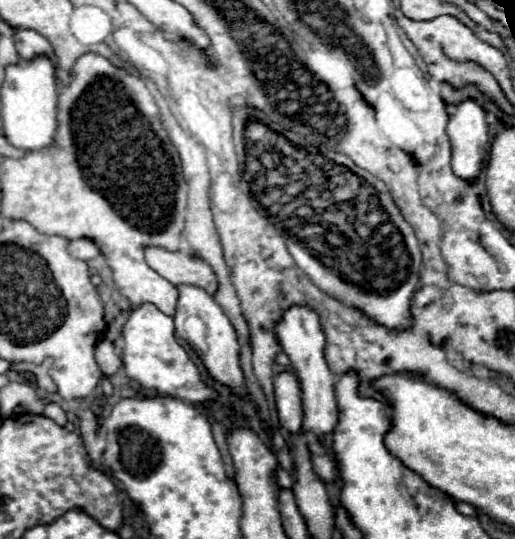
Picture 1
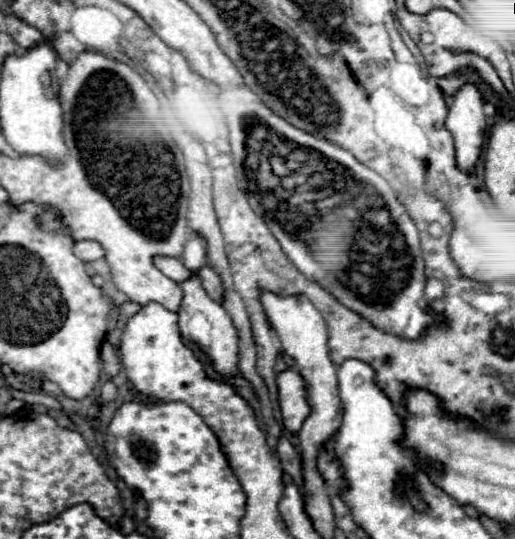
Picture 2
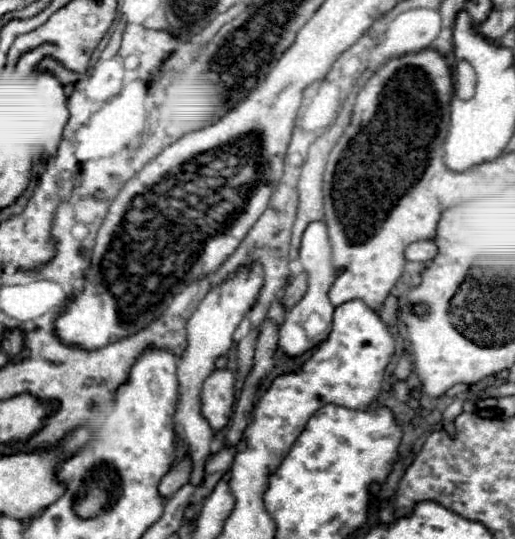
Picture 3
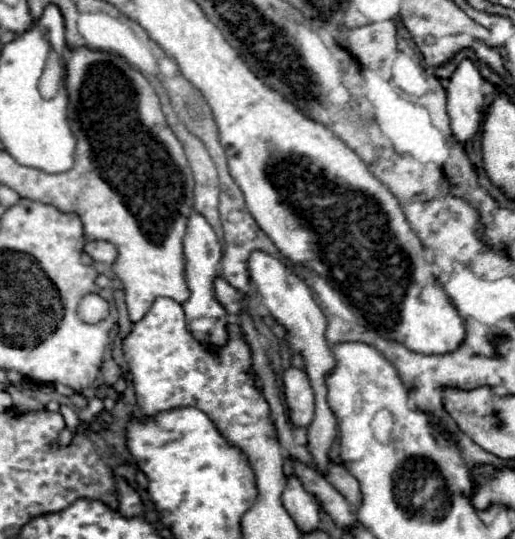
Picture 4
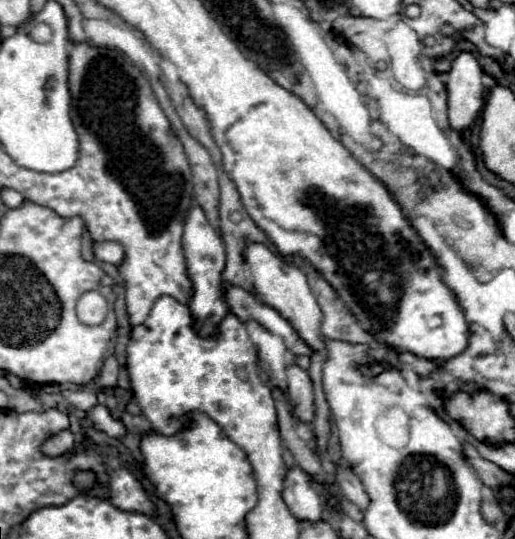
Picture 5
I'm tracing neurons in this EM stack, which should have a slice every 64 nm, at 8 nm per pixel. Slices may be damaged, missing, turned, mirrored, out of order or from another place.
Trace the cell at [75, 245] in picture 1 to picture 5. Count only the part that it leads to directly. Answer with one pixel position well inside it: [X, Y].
[109, 252]

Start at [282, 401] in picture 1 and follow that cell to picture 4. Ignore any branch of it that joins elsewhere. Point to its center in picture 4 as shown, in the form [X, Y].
[300, 399]

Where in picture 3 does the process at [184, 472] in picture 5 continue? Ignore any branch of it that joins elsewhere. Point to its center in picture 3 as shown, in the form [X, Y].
[319, 493]

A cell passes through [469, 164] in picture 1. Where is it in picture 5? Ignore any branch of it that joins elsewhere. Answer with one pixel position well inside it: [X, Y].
[465, 78]

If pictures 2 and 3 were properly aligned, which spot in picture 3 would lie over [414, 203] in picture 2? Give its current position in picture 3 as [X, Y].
[100, 203]

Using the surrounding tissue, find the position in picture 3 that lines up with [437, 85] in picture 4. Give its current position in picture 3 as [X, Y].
[77, 85]

